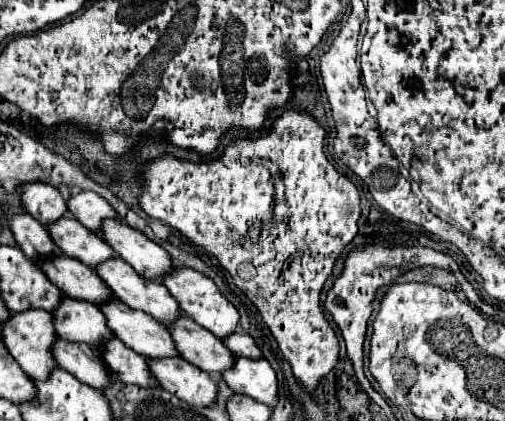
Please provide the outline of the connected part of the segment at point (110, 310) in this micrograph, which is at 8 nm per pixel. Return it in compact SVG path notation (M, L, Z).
M111 300L99 308L107 316L109 328L127 348L135 350L145 358L155 358L155 360L167 356L179 356L167 326L159 324L145 312L131 310L121 300Z

